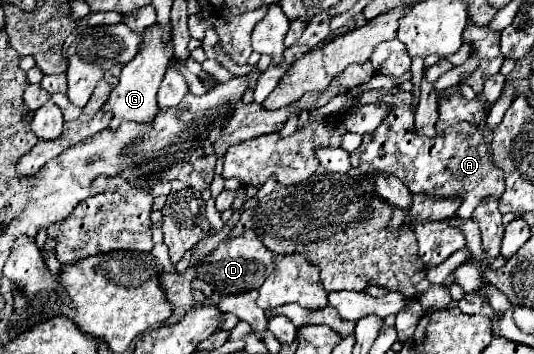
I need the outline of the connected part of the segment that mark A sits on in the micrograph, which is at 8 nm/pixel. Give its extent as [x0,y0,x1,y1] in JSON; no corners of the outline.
[348,85,504,219]

